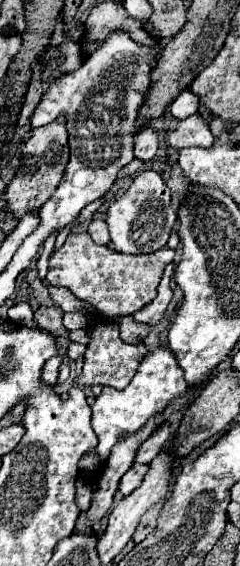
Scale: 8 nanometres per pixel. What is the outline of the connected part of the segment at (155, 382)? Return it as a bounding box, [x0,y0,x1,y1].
[93,348,187,464]

